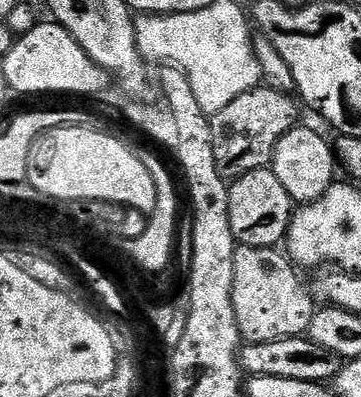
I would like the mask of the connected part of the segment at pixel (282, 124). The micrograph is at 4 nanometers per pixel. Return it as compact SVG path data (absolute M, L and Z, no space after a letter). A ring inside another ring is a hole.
M258 87L239 95L239 99L231 99L223 111L212 114L209 126L219 175L236 179L247 175L247 171L259 171L272 166L273 152L279 139L283 139L287 131L298 128L297 107L299 101L296 96Z

